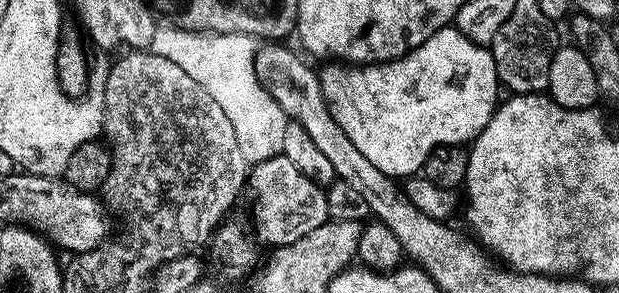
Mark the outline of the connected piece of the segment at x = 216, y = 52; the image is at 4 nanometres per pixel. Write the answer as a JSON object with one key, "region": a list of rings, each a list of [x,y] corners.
{"region":[[[173,23],[162,24],[153,34],[149,47],[152,54],[167,57],[178,65],[183,73],[194,78],[218,102],[235,130],[236,141],[246,164],[254,165],[282,154],[289,118],[256,77],[254,61],[257,43],[250,34],[195,33]]]}

